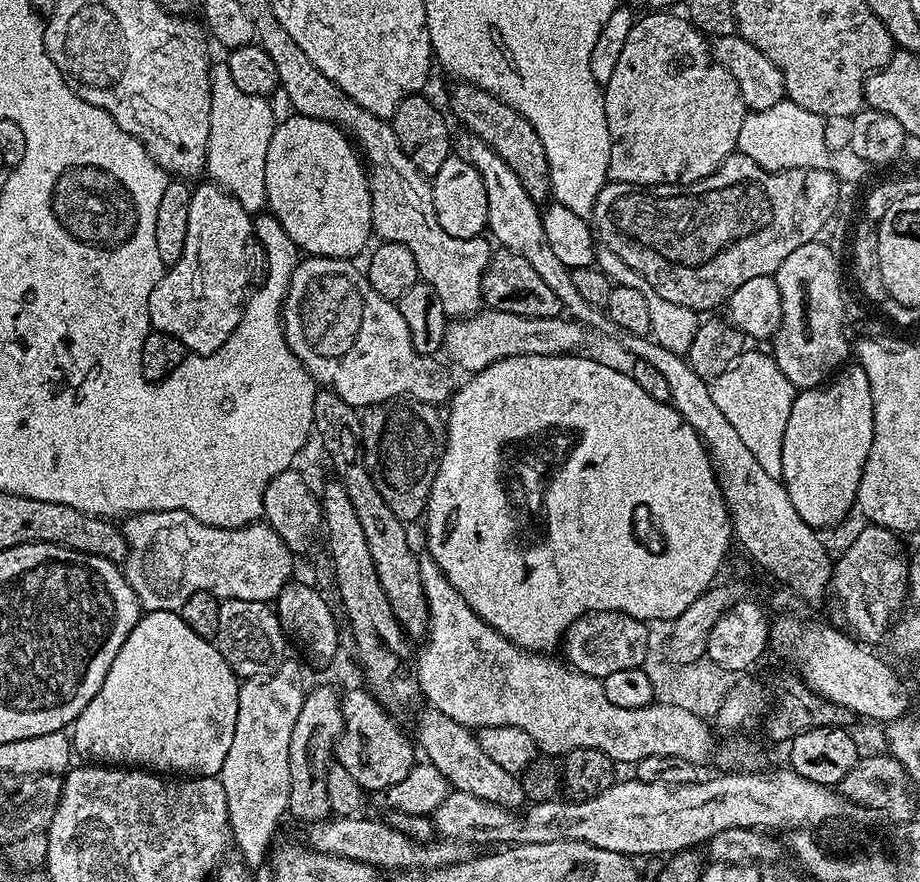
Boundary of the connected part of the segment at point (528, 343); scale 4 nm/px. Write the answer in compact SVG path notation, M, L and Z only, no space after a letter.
M481 310L470 316L456 318L451 321L444 335L443 351L460 368L465 368L465 373L475 374L492 367L494 362L502 358L514 358L515 356L529 356L530 354L542 354L543 356L567 356L581 351L584 344L586 329L578 320L565 318L563 315L550 318L530 318L518 314L506 314L505 312L493 312Z

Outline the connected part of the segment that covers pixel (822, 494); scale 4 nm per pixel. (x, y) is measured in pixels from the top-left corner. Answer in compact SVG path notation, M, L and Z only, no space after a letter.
M852 362L841 367L817 388L805 388L795 393L793 405L790 406L790 416L786 421L785 434L782 436L781 477L784 489L790 494L790 502L794 502L794 510L798 510L802 522L817 530L823 530L838 523L848 511L853 511L866 458L870 454L872 439L877 431L870 378L866 378L866 370L860 367L859 363Z

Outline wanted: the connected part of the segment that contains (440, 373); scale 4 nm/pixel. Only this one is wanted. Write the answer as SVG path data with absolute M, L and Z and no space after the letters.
M309 255L297 263L290 286L283 293L282 319L290 350L317 385L330 389L342 398L342 402L357 410L367 410L374 404L401 398L421 400L423 404L447 405L454 391L454 383L447 370L439 364L439 359L423 356L414 350L406 318L402 318L399 307L393 301L382 298L382 294L370 286L367 275L361 269L359 272L354 265L352 260Z

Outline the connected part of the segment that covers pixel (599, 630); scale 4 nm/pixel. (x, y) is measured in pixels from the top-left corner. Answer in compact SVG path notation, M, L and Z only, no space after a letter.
M590 612L576 617L575 622L564 631L562 637L562 649L568 657L567 663L576 671L597 678L615 677L617 674L632 674L635 668L644 664L648 656L648 628L649 625L643 620L627 616L621 612Z

